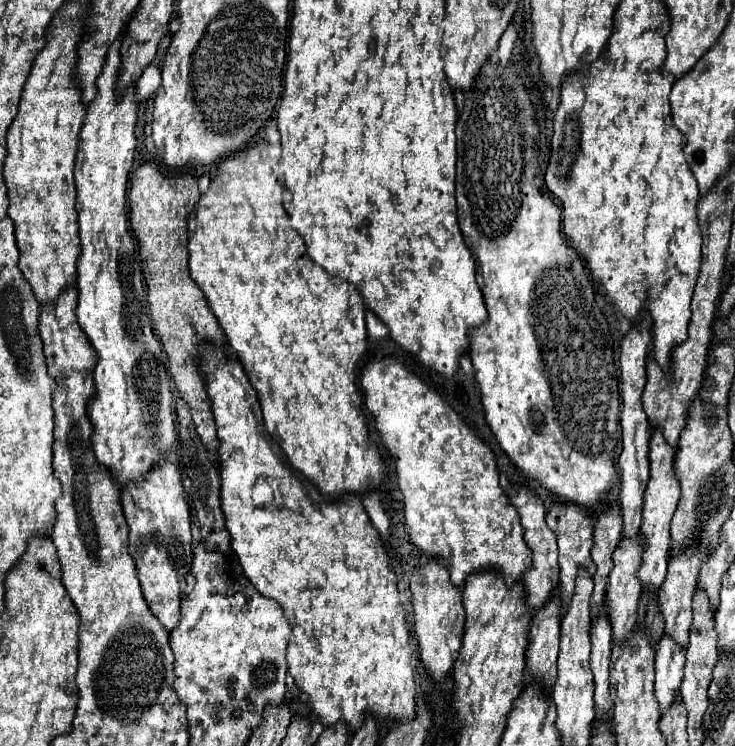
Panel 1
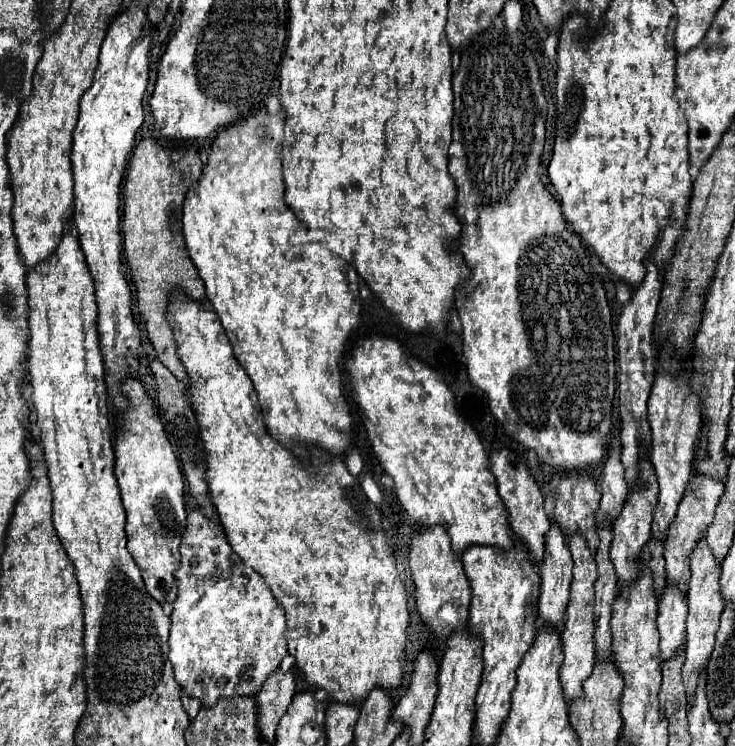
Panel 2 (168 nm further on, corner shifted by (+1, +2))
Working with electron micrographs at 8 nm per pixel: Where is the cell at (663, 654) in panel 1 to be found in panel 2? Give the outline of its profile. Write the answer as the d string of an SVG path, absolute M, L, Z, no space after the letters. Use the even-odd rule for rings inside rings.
M665 585L657 609L663 659L669 659L685 643L685 619L687 619L685 595L679 593L679 589L671 589L671 585Z

